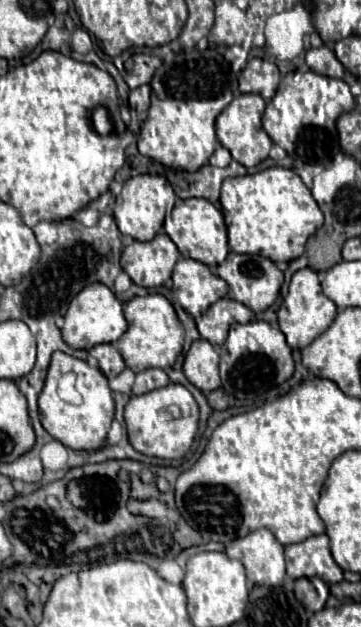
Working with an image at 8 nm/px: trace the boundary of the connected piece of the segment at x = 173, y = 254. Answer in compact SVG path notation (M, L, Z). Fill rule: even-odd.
M159 232L149 242L135 240L129 246L125 246L121 254L121 268L129 274L133 284L157 288L171 278L177 260L177 246L165 232Z

